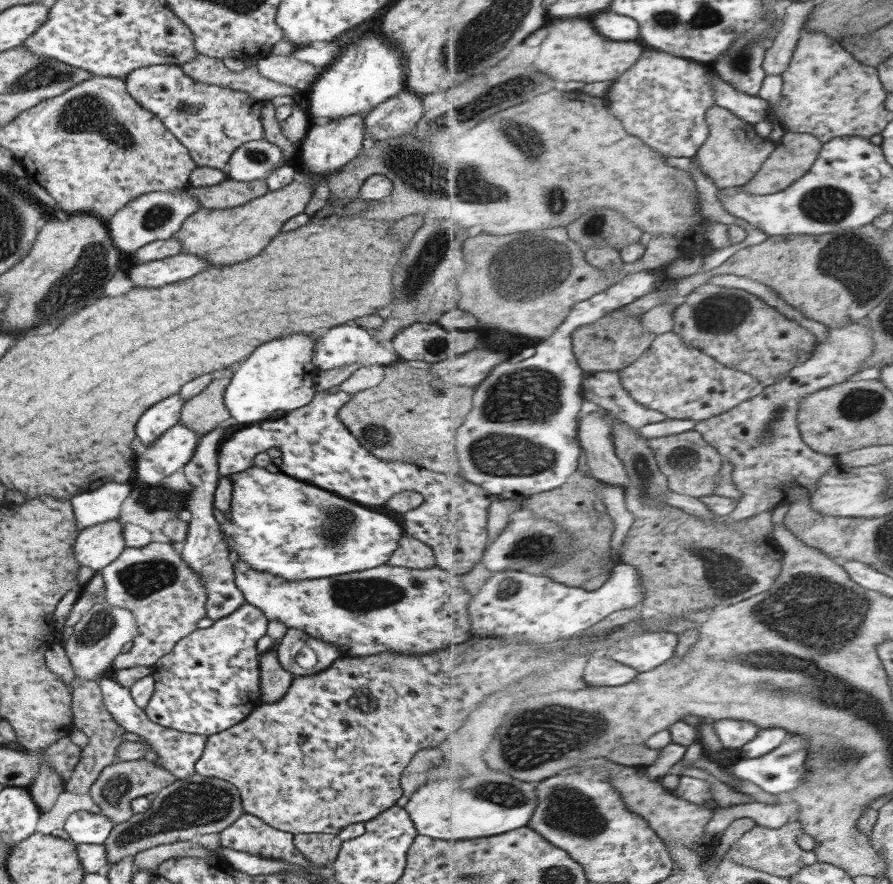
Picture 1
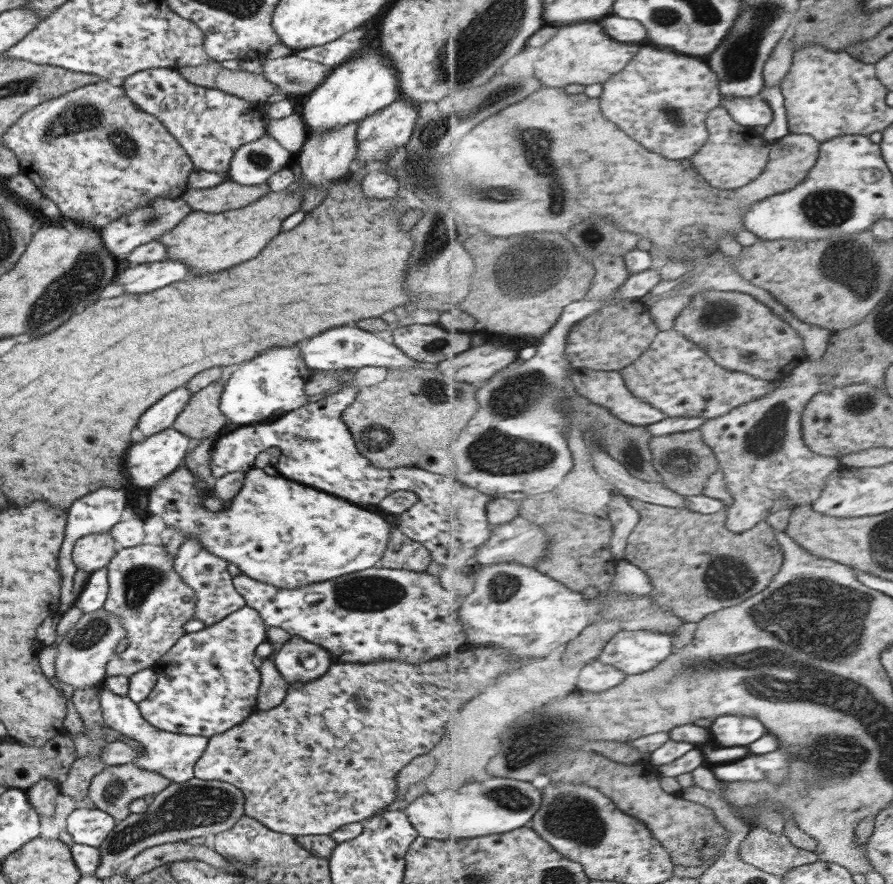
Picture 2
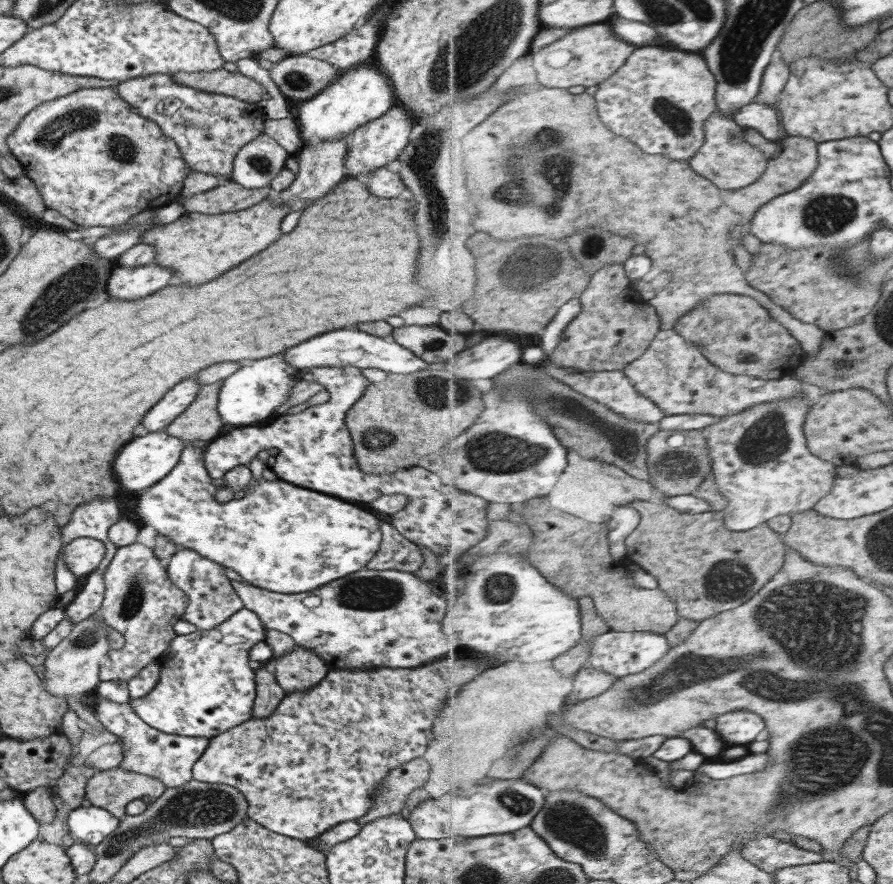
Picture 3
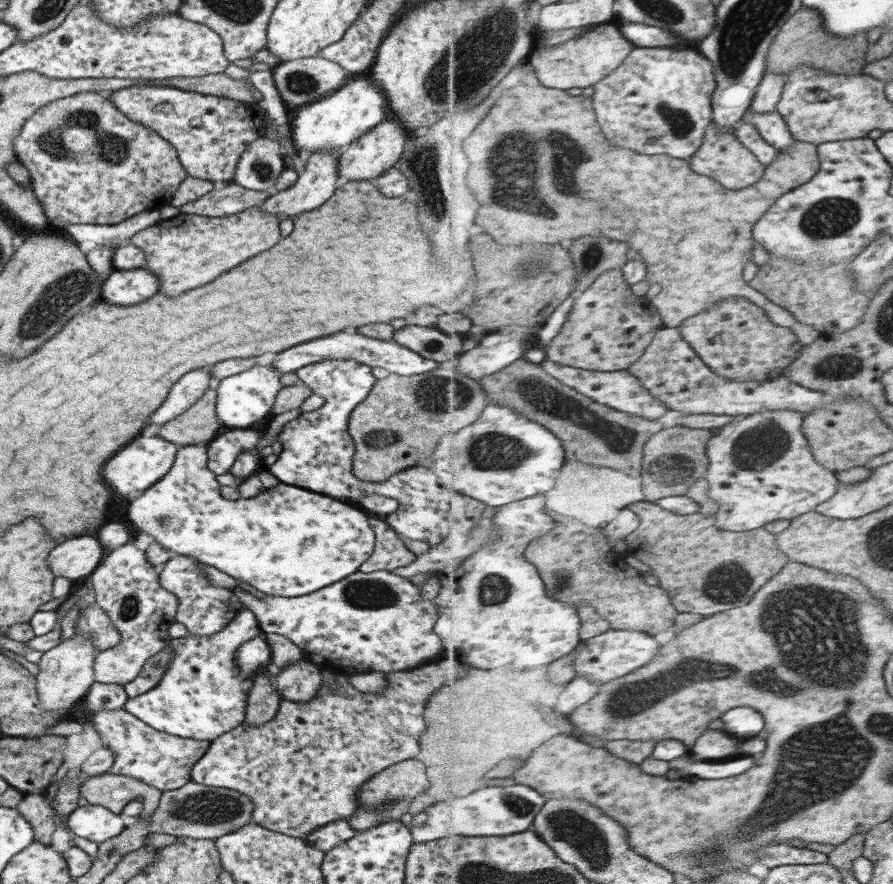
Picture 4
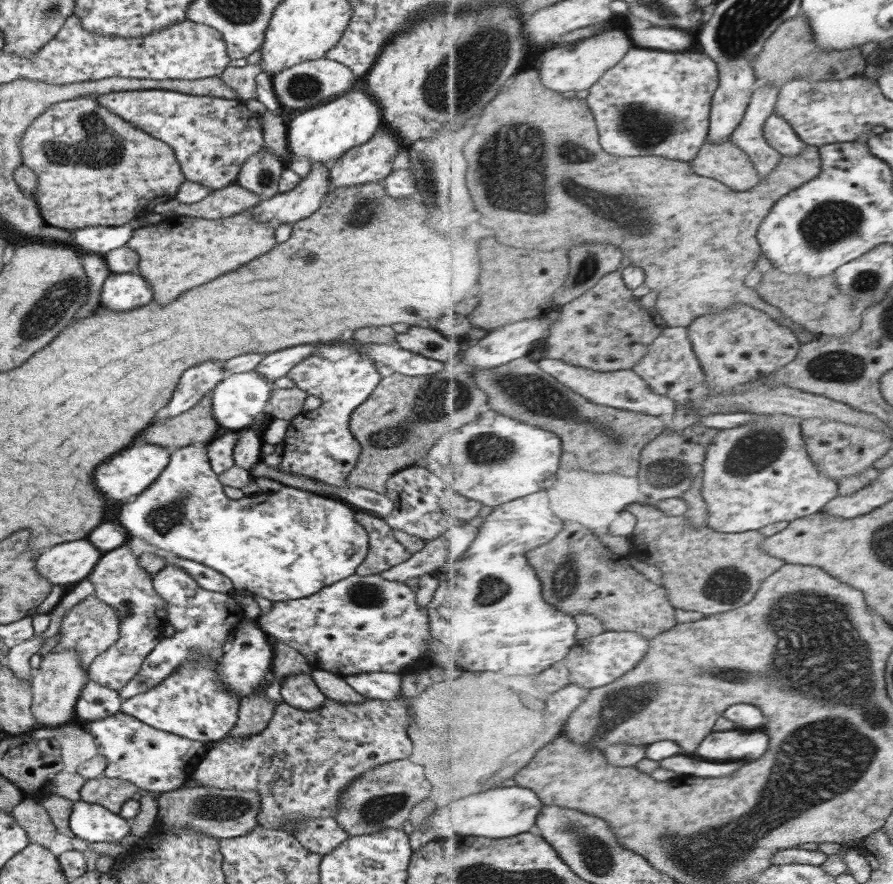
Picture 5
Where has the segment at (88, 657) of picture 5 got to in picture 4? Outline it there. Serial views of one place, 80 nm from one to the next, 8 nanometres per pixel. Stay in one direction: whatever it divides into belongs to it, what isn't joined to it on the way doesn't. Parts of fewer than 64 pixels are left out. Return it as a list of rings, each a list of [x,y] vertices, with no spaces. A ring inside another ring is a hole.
[[[95,603],[86,606],[77,617],[74,634],[89,635],[90,641],[96,646],[98,652],[111,648],[119,644],[120,634],[118,630],[110,623],[109,617]]]

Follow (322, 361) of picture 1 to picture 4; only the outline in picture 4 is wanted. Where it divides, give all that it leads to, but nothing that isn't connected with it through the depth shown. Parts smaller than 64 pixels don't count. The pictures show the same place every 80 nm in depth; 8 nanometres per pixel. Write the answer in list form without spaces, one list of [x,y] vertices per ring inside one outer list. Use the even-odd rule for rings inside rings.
[[[337,332],[337,334],[325,336],[325,338],[317,338],[317,340],[311,340],[311,342],[305,342],[305,344],[299,344],[275,353],[275,357],[270,364],[274,368],[273,371],[282,375],[289,371],[295,371],[301,366],[307,366],[322,360],[333,360],[334,358],[354,360],[365,366],[382,368],[387,370],[389,374],[395,374],[396,376],[423,374],[439,366],[439,363],[421,358],[415,352],[399,346],[392,340],[375,340],[361,336],[361,334],[345,334],[345,332]]]

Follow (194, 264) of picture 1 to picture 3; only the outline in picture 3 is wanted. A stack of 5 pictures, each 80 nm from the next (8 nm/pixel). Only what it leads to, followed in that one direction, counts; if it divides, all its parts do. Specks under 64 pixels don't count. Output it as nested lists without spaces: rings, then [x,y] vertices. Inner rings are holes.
[[[155,263],[129,268],[112,265],[105,293],[113,300],[139,300],[162,290],[172,281],[175,282],[173,270]]]

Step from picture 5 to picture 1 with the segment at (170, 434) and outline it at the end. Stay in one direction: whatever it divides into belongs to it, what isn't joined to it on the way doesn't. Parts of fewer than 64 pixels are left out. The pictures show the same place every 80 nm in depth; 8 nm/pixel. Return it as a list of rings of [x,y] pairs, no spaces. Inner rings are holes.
[[[225,367],[201,392],[183,401],[177,423],[190,428],[199,437],[224,424],[230,418],[223,406],[223,397],[231,372],[233,370]]]

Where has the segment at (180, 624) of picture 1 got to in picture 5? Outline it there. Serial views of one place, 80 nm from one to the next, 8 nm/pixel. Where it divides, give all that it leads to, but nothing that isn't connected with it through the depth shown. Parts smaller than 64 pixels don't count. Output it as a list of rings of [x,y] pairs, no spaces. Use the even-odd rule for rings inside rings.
[[[126,542],[113,551],[101,554],[86,578],[93,586],[94,595],[114,608],[119,619],[118,639],[88,664],[88,677],[101,686],[118,691],[137,674],[143,659],[164,637],[157,625],[165,624],[166,606],[153,588],[152,575],[139,566],[137,557]]]

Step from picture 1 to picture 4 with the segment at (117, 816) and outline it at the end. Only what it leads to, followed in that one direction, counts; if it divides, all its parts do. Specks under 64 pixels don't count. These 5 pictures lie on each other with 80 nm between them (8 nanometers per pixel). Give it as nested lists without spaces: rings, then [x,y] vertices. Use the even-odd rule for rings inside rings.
[[[109,772],[86,777],[79,787],[80,800],[97,806],[107,807],[112,814],[119,815],[125,804],[141,797],[142,813],[147,820],[157,806],[161,791],[149,787],[141,780],[119,776]]]

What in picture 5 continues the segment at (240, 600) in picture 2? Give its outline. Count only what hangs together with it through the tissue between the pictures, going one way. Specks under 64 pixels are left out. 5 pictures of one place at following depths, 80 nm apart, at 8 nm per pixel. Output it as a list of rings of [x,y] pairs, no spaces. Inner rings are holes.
[[[164,565],[161,570],[158,570],[152,575],[152,585],[155,592],[164,600],[166,606],[165,624],[172,626],[175,633],[171,637],[161,638],[153,647],[153,650],[143,659],[137,674],[129,682],[126,682],[125,686],[122,686],[118,690],[118,695],[121,700],[127,700],[136,694],[141,694],[158,685],[169,674],[174,673],[174,670],[178,669],[179,665],[182,665],[185,661],[190,661],[195,655],[201,655],[206,661],[209,659],[219,660],[231,640],[231,632],[233,632],[235,626],[240,622],[242,615],[231,593],[213,592],[201,588],[189,576],[188,572],[180,569],[180,566]]]

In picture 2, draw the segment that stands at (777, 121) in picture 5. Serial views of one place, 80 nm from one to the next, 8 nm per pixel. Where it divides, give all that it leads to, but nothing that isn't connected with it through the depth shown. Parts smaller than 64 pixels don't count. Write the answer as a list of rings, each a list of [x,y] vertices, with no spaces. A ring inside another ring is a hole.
[[[725,97],[722,99],[725,107],[732,117],[740,124],[751,126],[769,126],[774,119],[774,110],[770,104],[761,97]]]

